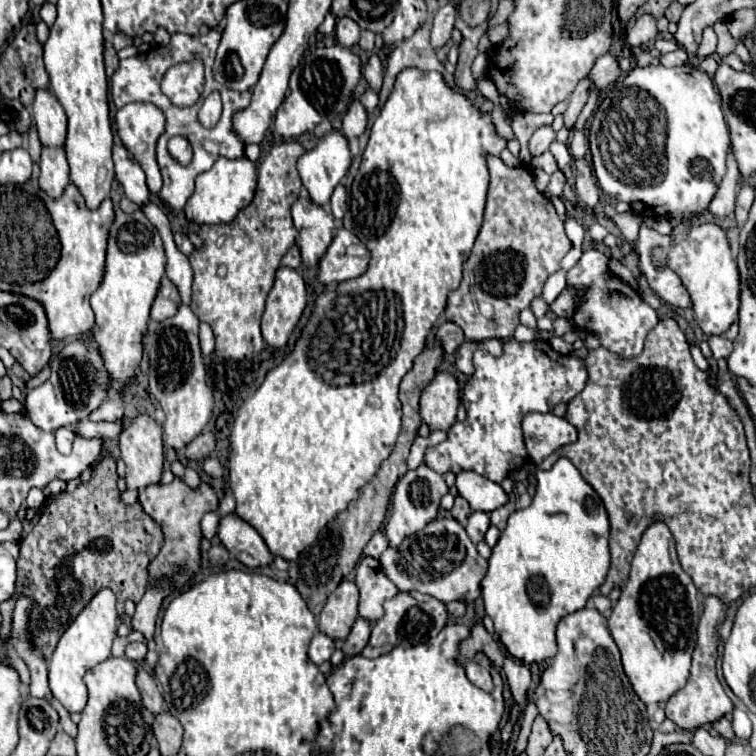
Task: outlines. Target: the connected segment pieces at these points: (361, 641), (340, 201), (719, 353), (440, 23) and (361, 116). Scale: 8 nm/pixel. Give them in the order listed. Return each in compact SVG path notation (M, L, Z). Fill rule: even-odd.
M357 618L357 622L353 624L353 630L351 634L347 636L345 640L345 646L343 646L343 654L349 658L349 656L357 656L361 654L361 650L367 646L369 642L369 636L371 636L371 624L365 620L365 618Z
M337 186L331 196L331 210L337 220L341 220L347 212L347 192L344 186Z
M709 336L709 348L713 352L713 358L719 360L719 358L727 358L733 350L733 344L725 338L725 336Z
M445 2L439 8L439 12L435 14L435 20L433 20L433 30L431 30L431 46L433 48L441 48L451 40L455 16L457 16L457 8L451 2Z
M353 100L343 118L343 134L347 140L351 140L351 138L361 136L365 132L365 128L367 128L367 112L361 106L361 102Z

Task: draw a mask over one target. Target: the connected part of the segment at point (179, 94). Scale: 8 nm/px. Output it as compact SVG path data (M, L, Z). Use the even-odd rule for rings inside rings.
M193 60L171 67L163 76L161 90L175 106L191 106L199 100L204 84L204 66Z

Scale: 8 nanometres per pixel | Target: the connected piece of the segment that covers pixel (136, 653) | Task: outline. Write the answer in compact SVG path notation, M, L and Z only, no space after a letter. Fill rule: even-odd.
M129 642L125 646L125 656L131 658L131 660L145 660L145 652L147 652L147 646L143 642Z

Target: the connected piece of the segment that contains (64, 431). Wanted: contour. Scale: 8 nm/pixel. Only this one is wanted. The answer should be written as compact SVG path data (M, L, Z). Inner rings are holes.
M59 428L57 432L55 432L55 440L57 440L57 450L61 452L61 454L67 454L67 452L71 452L71 442L73 442L73 438L75 438L75 432L71 430L71 428Z

